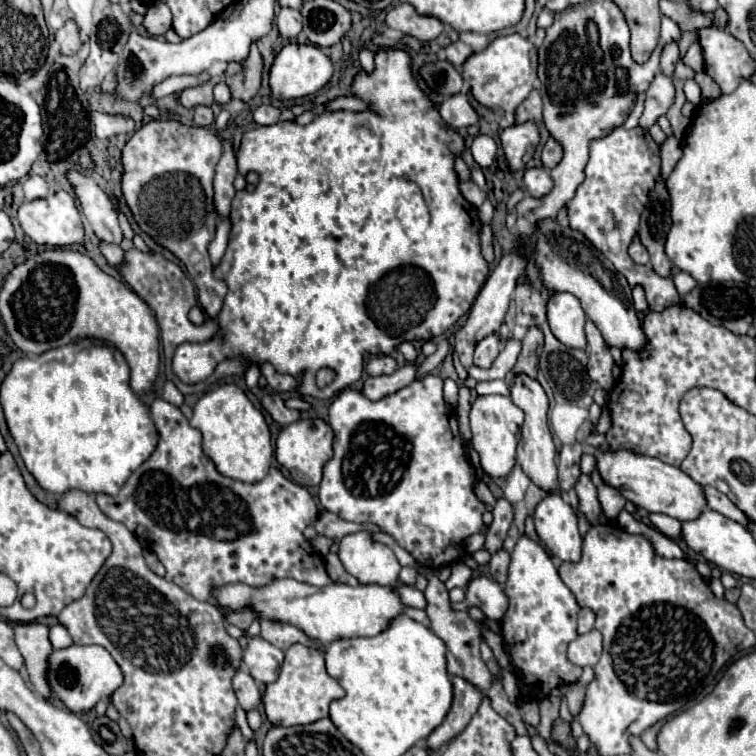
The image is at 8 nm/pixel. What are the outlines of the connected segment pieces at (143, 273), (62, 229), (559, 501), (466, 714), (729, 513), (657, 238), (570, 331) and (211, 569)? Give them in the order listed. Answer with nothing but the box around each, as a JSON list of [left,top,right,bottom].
[[115,247,248,395],[19,191,83,247],[533,493,581,563],[425,679,483,751],[705,487,749,527],[639,175,671,277],[547,291,585,349],[95,399,333,653]]

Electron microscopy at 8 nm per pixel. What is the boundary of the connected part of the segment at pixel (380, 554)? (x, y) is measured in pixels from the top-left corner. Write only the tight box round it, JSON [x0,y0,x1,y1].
[339,531,401,585]

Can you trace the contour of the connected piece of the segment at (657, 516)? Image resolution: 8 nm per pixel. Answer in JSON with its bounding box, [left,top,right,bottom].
[649,513,681,541]

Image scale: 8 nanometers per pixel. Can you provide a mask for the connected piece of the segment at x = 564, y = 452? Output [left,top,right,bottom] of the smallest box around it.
[559,443,583,495]

